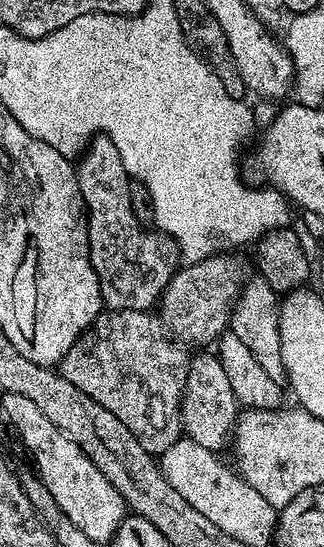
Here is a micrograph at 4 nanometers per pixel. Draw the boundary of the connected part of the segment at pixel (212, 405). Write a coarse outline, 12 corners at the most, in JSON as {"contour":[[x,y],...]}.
{"contour":[[218,354],[191,360],[182,434],[219,453],[241,406]]}

